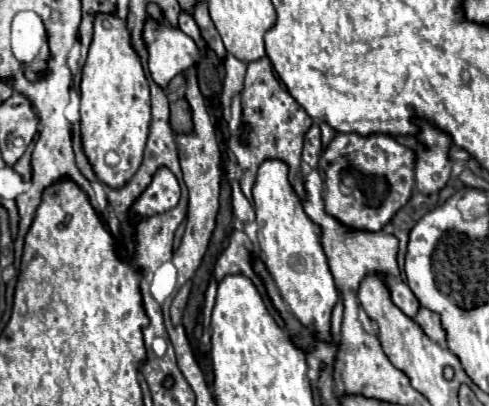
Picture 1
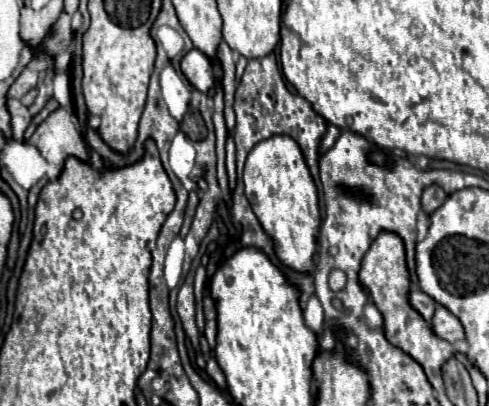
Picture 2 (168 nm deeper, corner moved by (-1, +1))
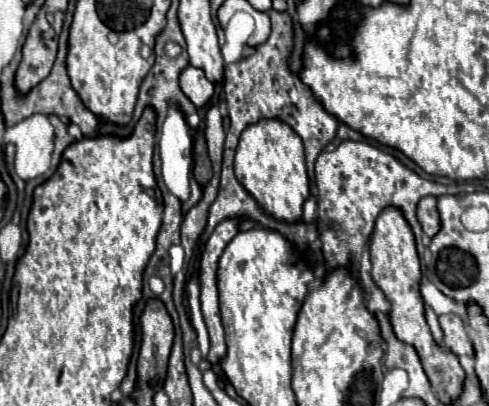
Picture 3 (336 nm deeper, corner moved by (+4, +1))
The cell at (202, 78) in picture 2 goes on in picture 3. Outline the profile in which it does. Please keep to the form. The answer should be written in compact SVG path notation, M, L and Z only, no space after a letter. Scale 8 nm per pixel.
M187 66L181 72L181 90L187 94L187 98L197 106L205 106L209 98L213 96L213 82L209 82L203 74L203 70L195 66Z

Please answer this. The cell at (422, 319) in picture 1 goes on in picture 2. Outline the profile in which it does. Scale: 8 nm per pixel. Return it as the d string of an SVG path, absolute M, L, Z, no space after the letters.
M436 306L434 318L432 318L432 328L440 338L448 340L450 344L464 340L464 328L462 328L460 320L444 306Z

